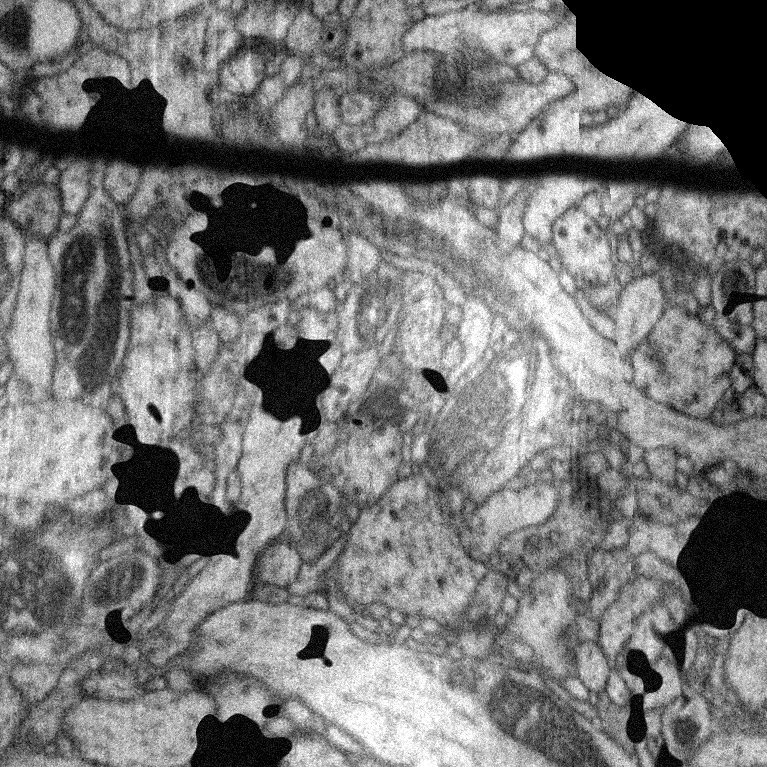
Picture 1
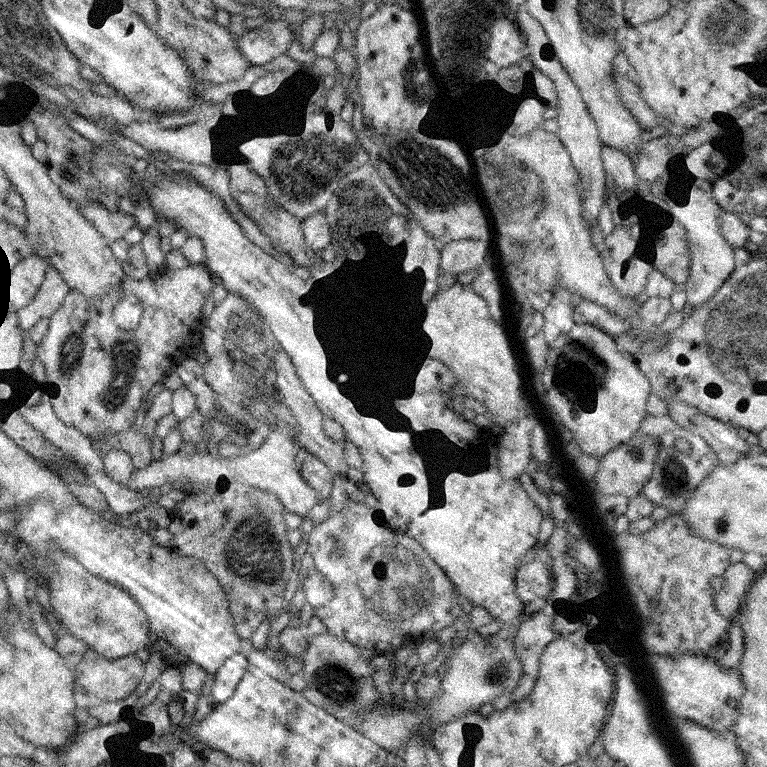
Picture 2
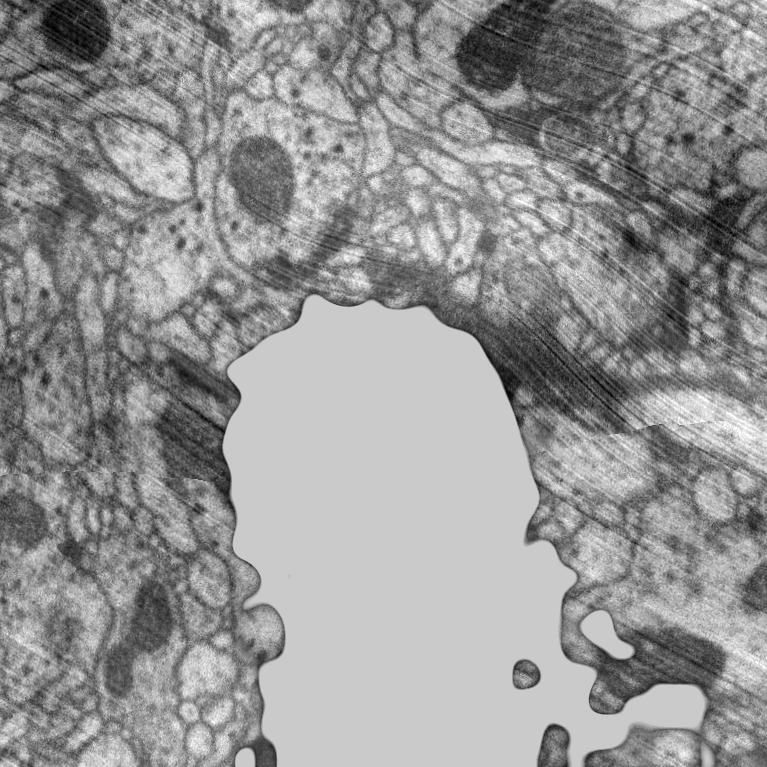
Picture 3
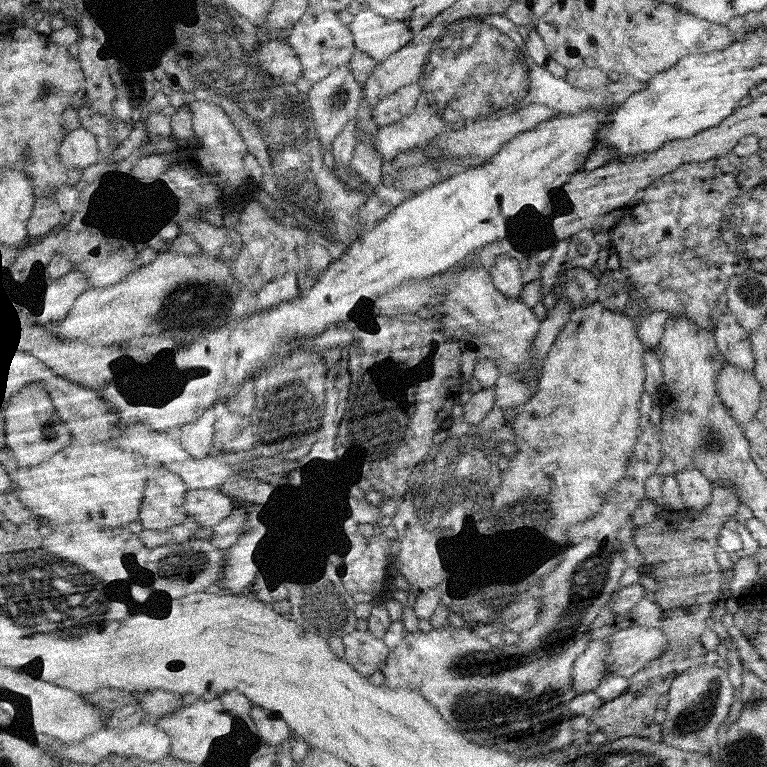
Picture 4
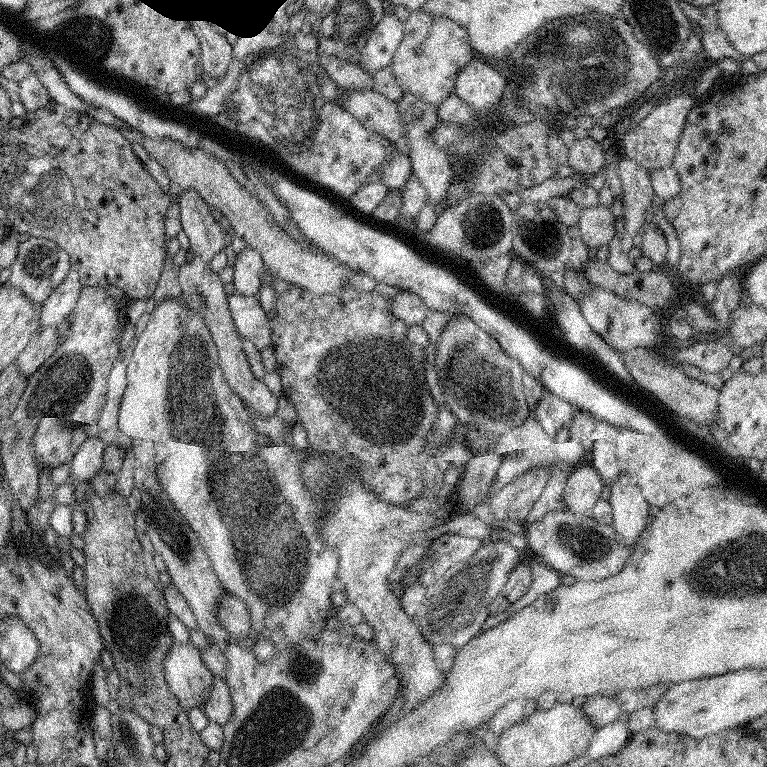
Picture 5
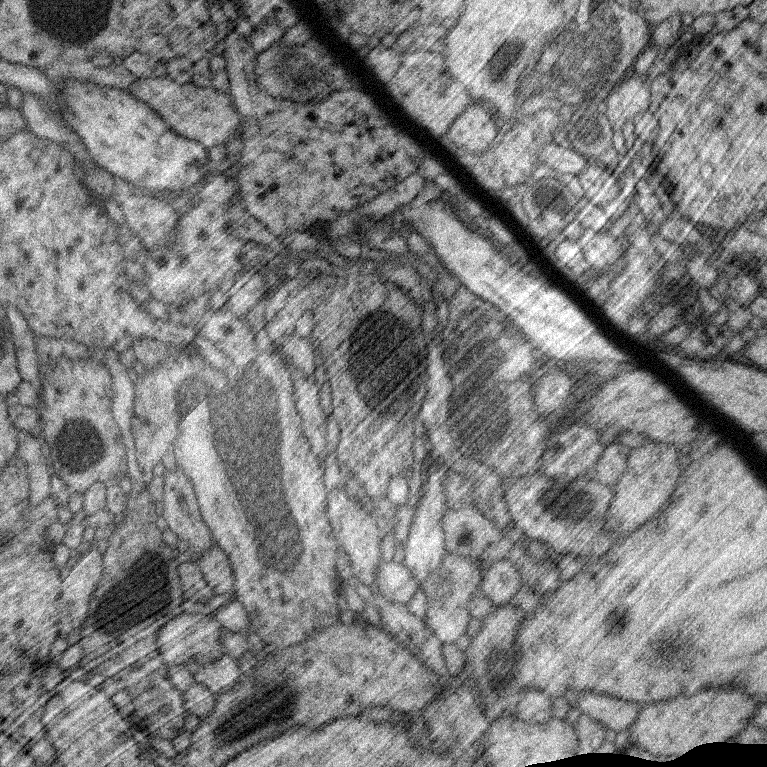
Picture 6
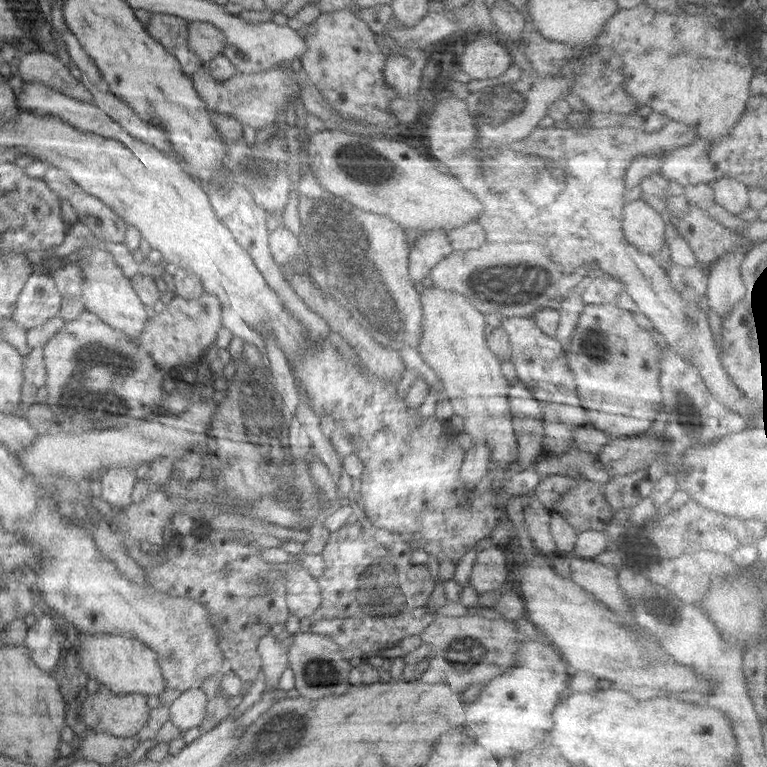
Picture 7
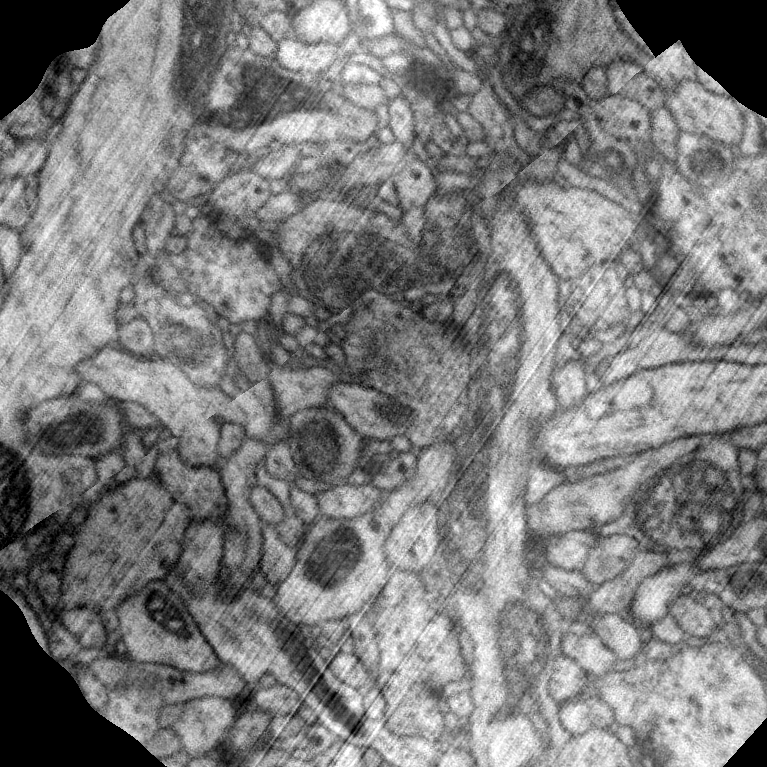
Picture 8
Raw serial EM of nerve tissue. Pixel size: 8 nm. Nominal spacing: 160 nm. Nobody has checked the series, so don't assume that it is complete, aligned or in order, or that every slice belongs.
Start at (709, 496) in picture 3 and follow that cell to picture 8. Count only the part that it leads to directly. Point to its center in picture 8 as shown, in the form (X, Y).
(155, 626)

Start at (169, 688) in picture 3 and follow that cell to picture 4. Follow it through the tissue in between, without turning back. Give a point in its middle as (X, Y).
(691, 583)

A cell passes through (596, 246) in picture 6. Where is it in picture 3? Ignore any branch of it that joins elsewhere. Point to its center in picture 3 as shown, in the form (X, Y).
(556, 214)

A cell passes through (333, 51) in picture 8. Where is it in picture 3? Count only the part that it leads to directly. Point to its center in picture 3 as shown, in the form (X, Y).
(217, 712)

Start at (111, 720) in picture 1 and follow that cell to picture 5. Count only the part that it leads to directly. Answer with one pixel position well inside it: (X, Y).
(553, 738)

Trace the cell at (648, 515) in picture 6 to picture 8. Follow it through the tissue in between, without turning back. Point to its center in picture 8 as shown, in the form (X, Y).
(199, 489)

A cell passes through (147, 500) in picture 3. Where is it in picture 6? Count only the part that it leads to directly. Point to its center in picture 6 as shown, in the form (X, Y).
(180, 505)

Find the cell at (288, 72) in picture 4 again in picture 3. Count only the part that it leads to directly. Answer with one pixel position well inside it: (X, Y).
(464, 120)

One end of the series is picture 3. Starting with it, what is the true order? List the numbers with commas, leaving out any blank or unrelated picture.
3, 6, 5, 4, 8, 1, 7, 2

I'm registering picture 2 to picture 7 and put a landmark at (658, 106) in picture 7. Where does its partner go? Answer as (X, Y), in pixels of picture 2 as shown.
(650, 119)

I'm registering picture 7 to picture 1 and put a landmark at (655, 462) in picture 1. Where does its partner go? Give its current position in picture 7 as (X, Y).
(118, 488)

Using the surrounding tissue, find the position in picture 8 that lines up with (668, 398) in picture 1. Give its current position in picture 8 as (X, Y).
(576, 140)

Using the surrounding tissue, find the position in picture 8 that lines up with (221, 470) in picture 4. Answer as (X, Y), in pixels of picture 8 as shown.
(244, 446)

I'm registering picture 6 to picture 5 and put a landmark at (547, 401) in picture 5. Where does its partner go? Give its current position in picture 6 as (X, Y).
(580, 364)

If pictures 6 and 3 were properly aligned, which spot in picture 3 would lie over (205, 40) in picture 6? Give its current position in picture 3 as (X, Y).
(198, 50)

